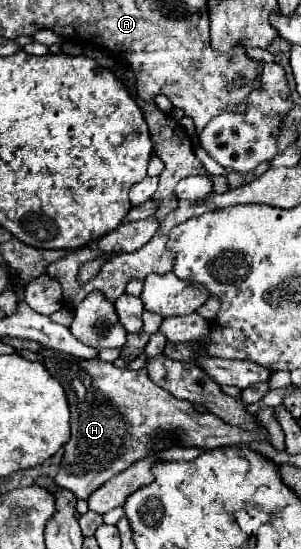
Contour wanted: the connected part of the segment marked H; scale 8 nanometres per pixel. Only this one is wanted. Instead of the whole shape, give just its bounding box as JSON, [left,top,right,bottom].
[39,348,267,500]

